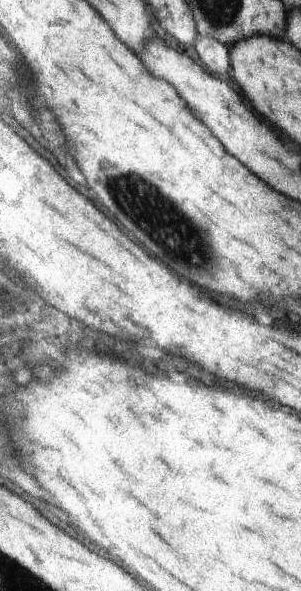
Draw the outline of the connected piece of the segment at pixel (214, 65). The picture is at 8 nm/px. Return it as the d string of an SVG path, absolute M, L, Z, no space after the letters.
M197 33L194 50L198 52L204 66L212 73L230 73L230 57L228 46L222 44L217 38L202 33Z

